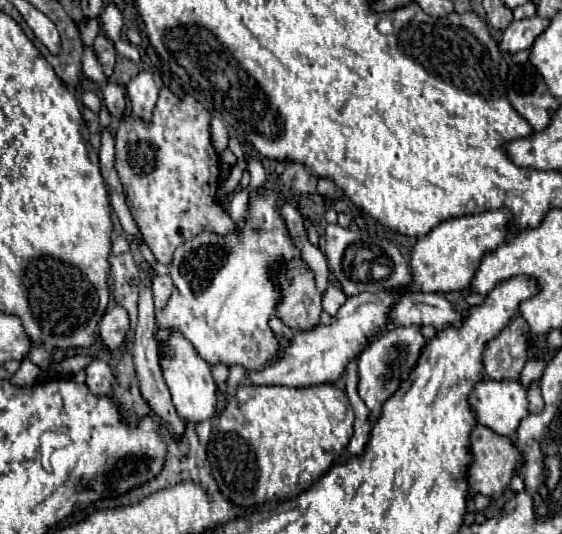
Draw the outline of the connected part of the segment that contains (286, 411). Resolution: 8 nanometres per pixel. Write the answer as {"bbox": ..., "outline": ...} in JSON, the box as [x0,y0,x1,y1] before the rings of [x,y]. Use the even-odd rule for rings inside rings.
{"bbox":[209,383,353,507],"outline":[[[321,383],[311,387],[283,387],[283,385],[245,385],[237,387],[225,411],[213,421],[209,439],[211,475],[219,483],[219,491],[241,507],[293,499],[311,483],[323,477],[333,463],[345,453],[353,435],[353,409],[337,385]]]}

